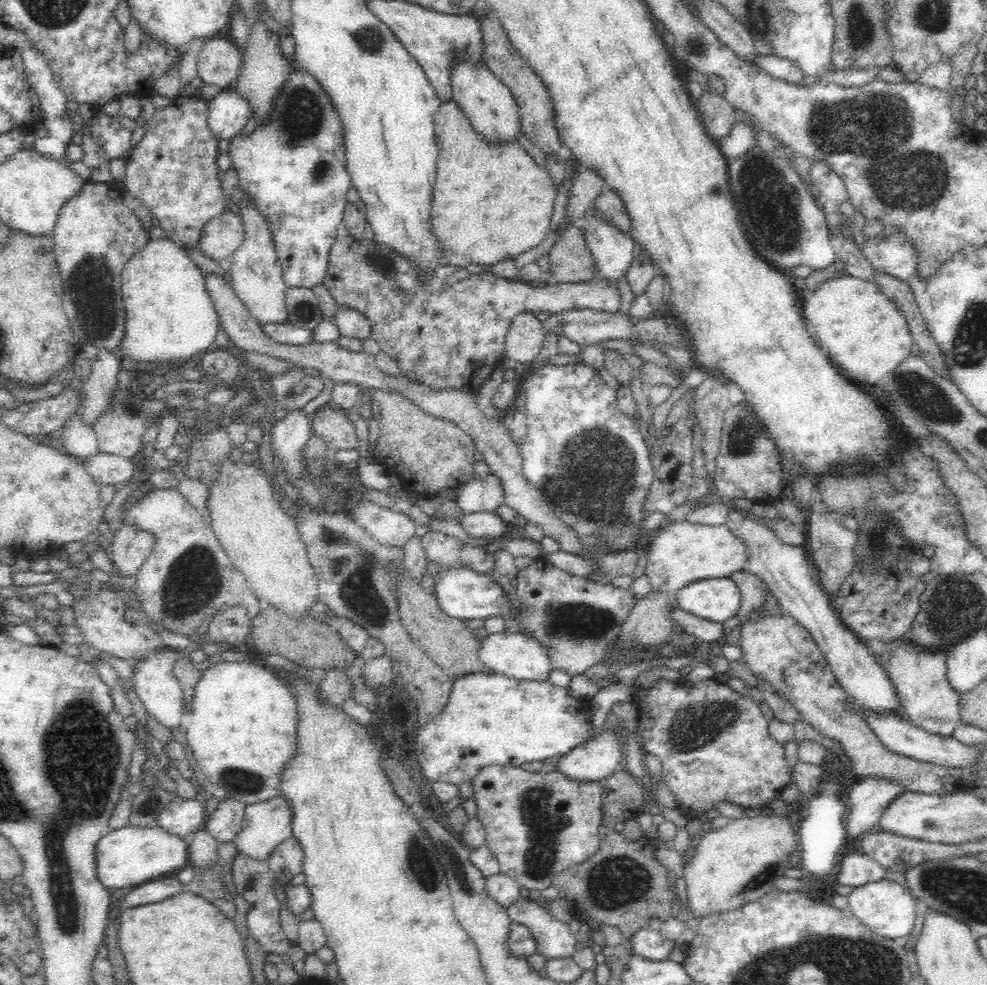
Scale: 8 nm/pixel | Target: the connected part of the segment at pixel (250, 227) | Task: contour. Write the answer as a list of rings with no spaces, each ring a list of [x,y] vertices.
[[[240,181],[232,188],[231,200],[240,207],[240,216],[244,221],[245,236],[242,244],[229,259],[231,264],[231,285],[238,299],[243,302],[249,314],[261,325],[268,323],[289,323],[285,309],[285,284],[282,268],[279,264],[276,245],[270,234],[270,219],[258,209],[258,203],[240,187]]]

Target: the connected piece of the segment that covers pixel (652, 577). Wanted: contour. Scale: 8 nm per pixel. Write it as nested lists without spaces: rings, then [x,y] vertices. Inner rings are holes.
[[[683,520],[663,525],[659,533],[645,543],[648,547],[645,574],[654,591],[678,592],[694,581],[728,578],[734,572],[744,571],[750,560],[749,544],[723,524],[692,524]]]

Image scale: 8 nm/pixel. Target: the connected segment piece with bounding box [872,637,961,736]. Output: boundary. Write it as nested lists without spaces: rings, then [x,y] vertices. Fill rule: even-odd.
[[[908,637],[897,638],[896,644],[890,646],[886,654],[874,655],[896,689],[902,708],[906,710],[910,721],[925,732],[938,736],[952,736],[956,725],[960,722],[960,695],[952,687],[948,679],[948,647],[922,647],[912,643]]]

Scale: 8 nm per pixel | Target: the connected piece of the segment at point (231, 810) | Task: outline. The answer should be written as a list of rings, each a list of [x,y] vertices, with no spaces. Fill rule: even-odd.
[[[230,798],[228,801],[222,801],[214,814],[206,819],[204,826],[217,840],[218,846],[233,841],[240,832],[245,808],[246,805],[240,803],[238,799]]]

